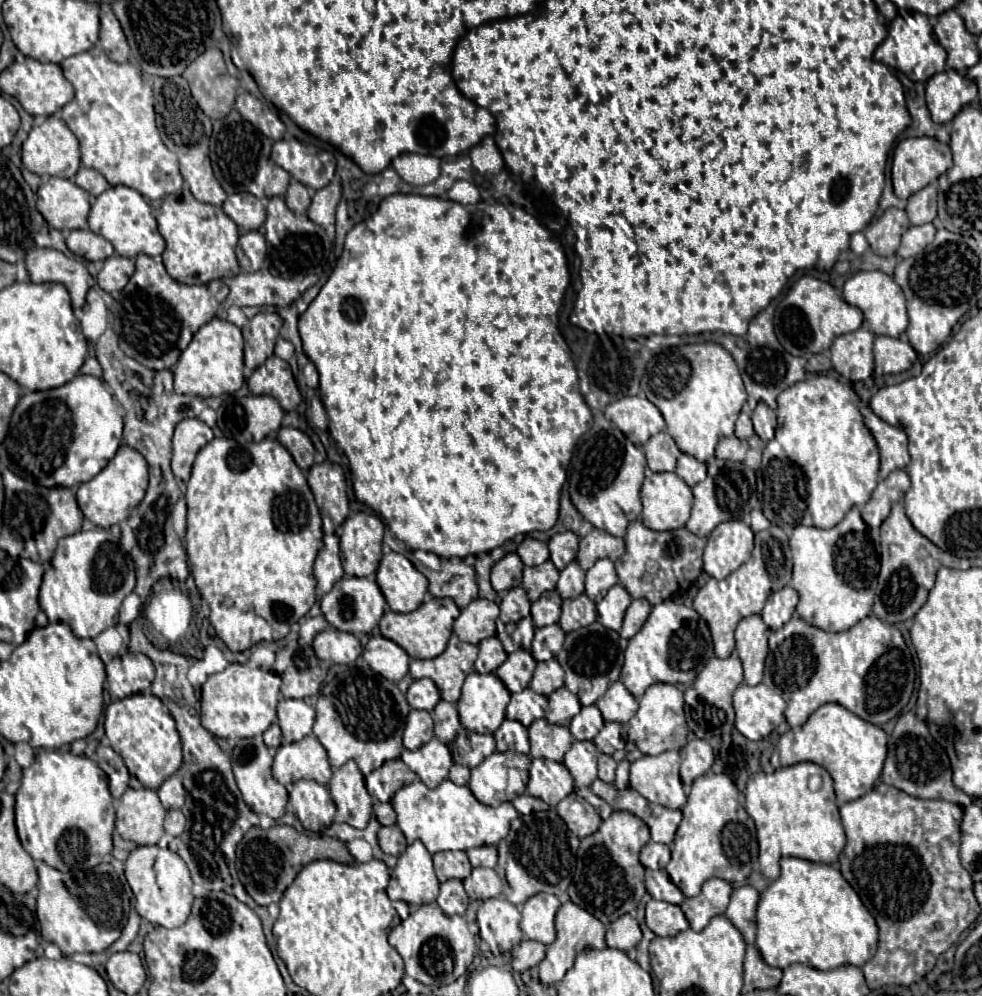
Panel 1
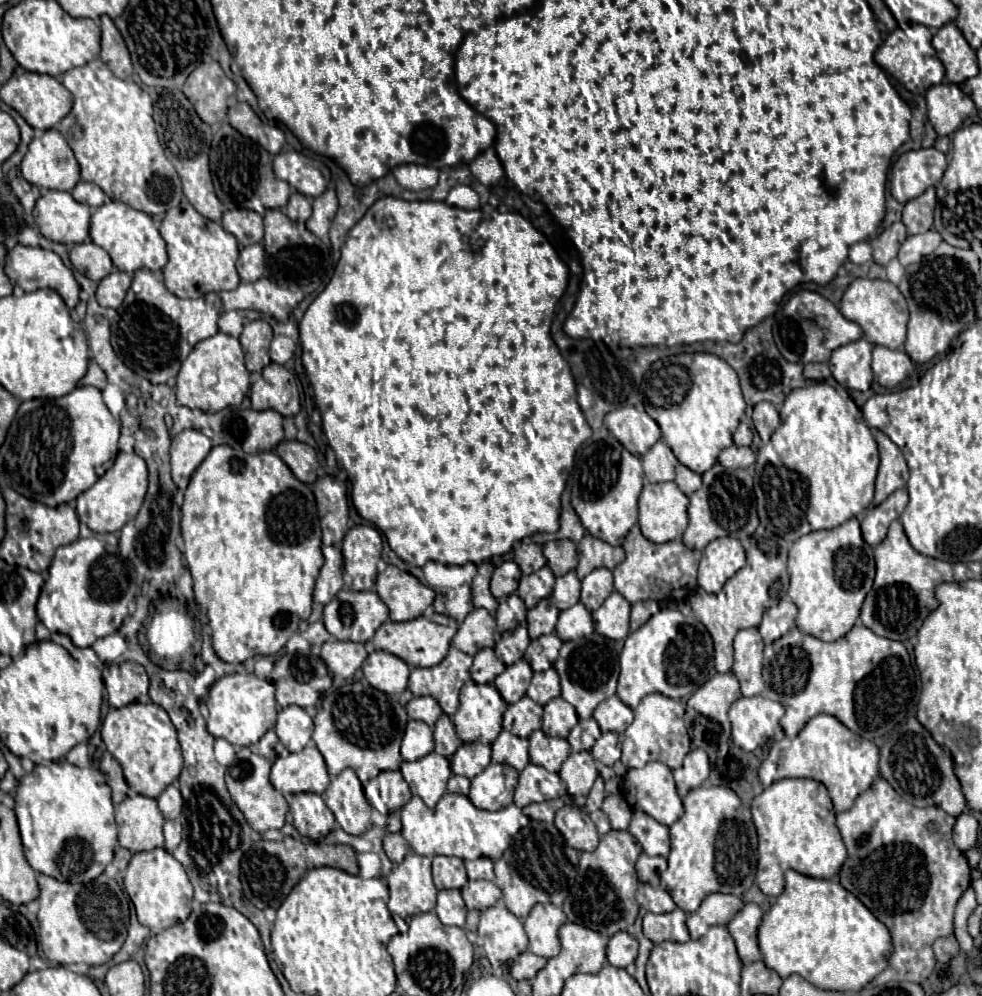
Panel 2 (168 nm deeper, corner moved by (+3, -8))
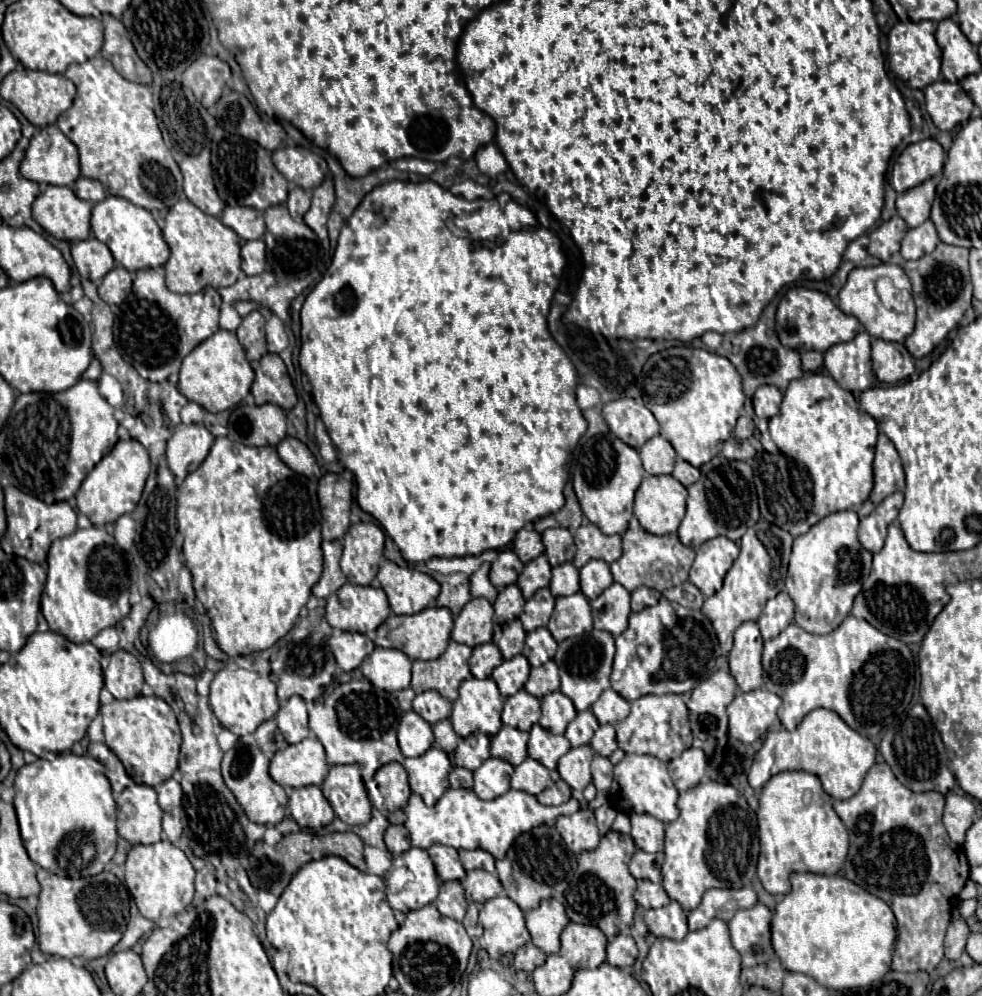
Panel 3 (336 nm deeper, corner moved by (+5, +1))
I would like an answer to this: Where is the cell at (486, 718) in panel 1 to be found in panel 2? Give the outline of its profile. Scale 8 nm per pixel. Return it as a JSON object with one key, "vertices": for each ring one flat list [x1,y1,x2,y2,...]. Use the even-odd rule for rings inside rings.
{"vertices":[[469,682,461,692,461,706,451,716,455,732,463,742,481,740,491,744,503,730,503,712,507,710,505,700,499,696,495,686]]}

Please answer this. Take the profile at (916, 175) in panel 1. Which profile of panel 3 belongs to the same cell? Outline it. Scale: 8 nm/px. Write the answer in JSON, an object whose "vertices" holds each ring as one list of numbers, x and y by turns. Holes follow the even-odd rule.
{"vertices":[[935,139,911,143,893,163,891,187,901,193,941,173,945,151]]}

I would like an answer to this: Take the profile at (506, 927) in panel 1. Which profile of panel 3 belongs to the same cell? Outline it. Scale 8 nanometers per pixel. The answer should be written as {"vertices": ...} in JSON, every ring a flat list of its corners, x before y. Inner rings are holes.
{"vertices":[[499,895,483,903,479,911,479,925,483,927,483,939,487,943,487,953,491,959,501,959,505,953,515,953,519,947,523,947,529,941,529,931,525,927,523,911,517,907,517,903,513,903,505,895]]}

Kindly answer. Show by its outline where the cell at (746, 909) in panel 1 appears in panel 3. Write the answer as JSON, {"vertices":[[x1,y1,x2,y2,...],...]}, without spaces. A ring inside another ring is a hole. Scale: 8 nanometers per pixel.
{"vertices":[[757,903,751,909,741,909,729,921,733,947,743,959,743,967,753,967,757,963,767,963,775,957,771,947,771,911]]}

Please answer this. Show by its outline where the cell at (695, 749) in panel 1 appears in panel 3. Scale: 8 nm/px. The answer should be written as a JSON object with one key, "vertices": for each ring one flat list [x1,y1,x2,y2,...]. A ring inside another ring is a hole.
{"vertices":[[691,747,683,751,677,759,669,761,669,773,681,793,687,791,689,787,695,787,705,777,705,767,707,767,707,757,703,749,697,747]]}

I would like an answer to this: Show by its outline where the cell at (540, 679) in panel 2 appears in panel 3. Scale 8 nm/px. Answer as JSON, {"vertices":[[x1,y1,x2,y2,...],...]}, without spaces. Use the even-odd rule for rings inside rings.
{"vertices":[[547,661,541,667,533,667,531,675,525,683,525,691,533,697,545,697,547,693,553,693,559,689,559,671,555,661]]}

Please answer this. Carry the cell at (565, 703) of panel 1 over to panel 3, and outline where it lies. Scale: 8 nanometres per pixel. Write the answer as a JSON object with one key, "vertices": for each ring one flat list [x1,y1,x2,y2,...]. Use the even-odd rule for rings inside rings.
{"vertices":[[553,691,541,699,541,719,539,725,551,733,563,733,567,725,575,719,577,711,567,695]]}

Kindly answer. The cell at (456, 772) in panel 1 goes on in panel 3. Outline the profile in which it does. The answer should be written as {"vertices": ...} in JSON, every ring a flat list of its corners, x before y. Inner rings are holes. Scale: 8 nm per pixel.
{"vertices":[[455,767,455,769,449,773,449,783,451,783,453,789,459,789,459,787,471,789,471,787,473,787,473,773,471,773,469,769]]}

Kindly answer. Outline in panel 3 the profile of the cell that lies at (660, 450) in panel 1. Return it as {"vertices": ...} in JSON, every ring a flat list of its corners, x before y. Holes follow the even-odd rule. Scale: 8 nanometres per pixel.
{"vertices":[[655,435,653,439,649,439,639,449,639,455,641,455,643,467,645,467,645,471,649,475,665,475,665,473,671,473,673,471,675,449,661,435]]}

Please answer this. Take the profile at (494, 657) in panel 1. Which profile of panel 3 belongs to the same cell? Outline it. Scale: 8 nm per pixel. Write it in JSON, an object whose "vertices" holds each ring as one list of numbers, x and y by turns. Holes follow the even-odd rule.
{"vertices":[[483,643,483,645,477,645,473,649,473,655,469,659,469,667,471,667,471,673,477,677,477,679,485,679,491,675,493,667,501,665,503,663,503,655,499,651,499,647,495,643]]}

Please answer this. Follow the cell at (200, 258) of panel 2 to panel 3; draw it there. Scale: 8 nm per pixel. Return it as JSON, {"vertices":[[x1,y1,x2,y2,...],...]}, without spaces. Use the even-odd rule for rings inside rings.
{"vertices":[[187,199,177,201,169,209,163,237,171,249,171,257,165,263,165,279,173,293,197,293,207,285,215,289,229,287,241,275,241,245,237,233,231,227,225,227,219,217,203,213]]}

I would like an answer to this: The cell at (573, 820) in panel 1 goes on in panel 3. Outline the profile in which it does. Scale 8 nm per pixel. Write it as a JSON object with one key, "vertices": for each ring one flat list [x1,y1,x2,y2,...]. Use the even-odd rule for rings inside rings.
{"vertices":[[579,809,573,815,561,815,557,817,555,827,573,853,595,849,599,843,595,815,591,809]]}

